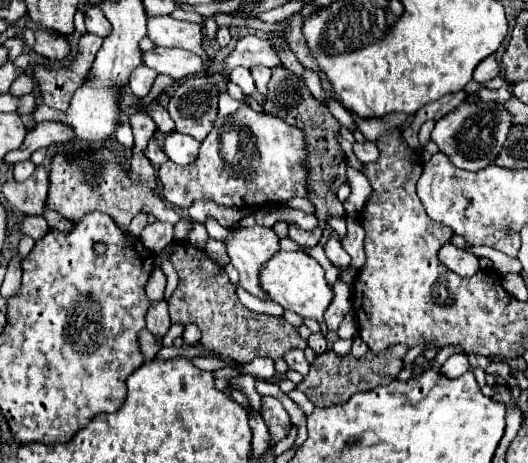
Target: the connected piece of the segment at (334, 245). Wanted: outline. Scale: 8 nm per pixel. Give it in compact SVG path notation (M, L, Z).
M329 238L327 240L325 254L339 268L349 268L351 266L351 256L345 252L345 248L341 246L341 240L339 238Z

